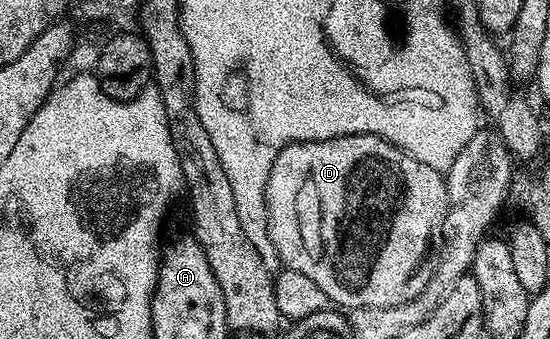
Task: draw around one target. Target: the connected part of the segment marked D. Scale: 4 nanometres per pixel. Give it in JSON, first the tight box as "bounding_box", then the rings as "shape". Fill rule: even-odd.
{"bounding_box":[266,135,449,309],"shape":[[[341,135],[338,139],[324,139],[318,143],[288,143],[277,154],[271,165],[269,184],[266,187],[266,209],[269,211],[269,233],[274,243],[276,258],[282,259],[285,267],[295,269],[306,277],[311,277],[319,289],[323,289],[326,300],[338,308],[356,309],[358,307],[396,307],[406,302],[409,291],[409,278],[417,271],[417,263],[409,259],[413,255],[412,239],[421,239],[429,230],[440,228],[449,207],[446,176],[442,172],[431,169],[431,165],[423,165],[423,161],[415,161],[406,151],[401,151],[385,139],[377,135]],[[390,239],[397,252],[389,256],[385,252],[385,242]]]}

